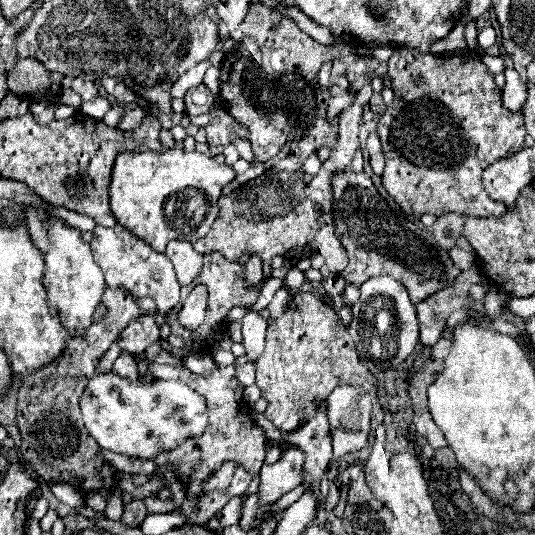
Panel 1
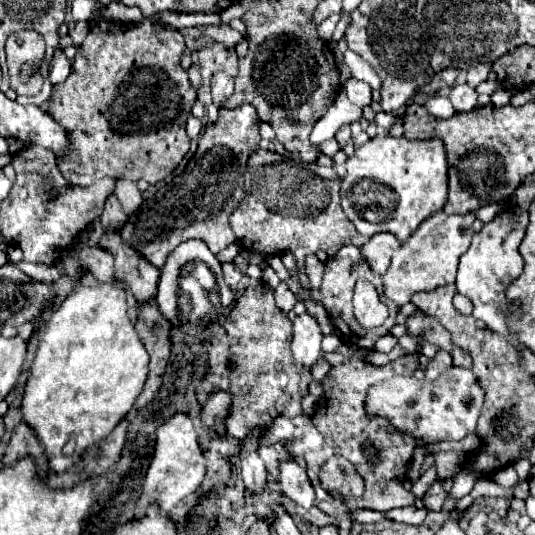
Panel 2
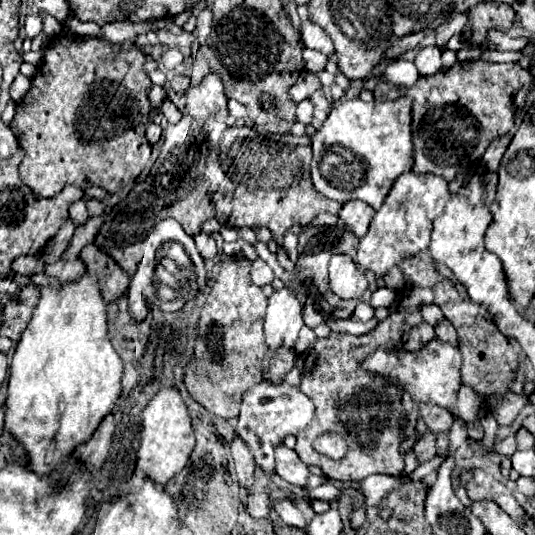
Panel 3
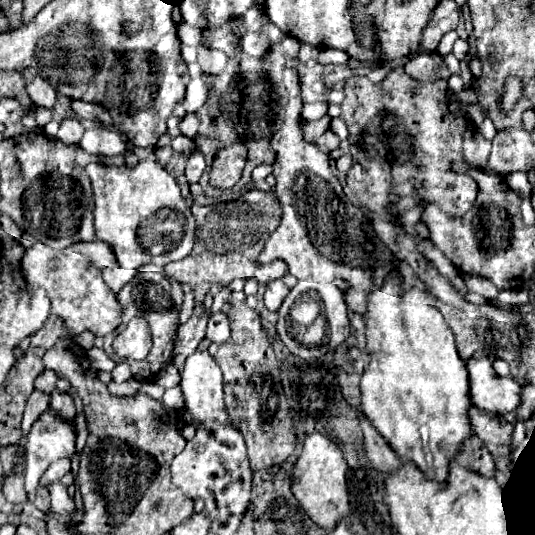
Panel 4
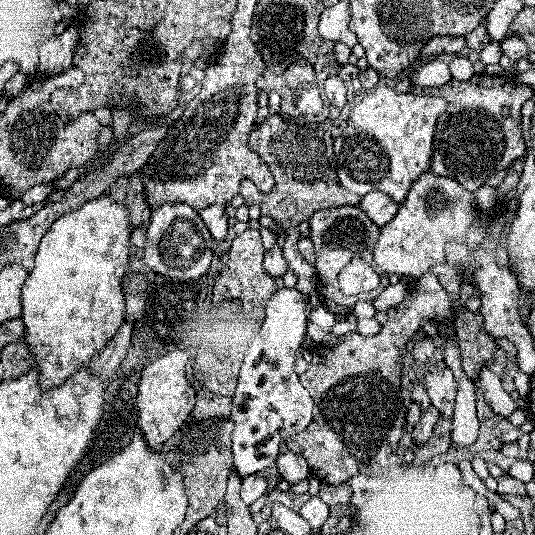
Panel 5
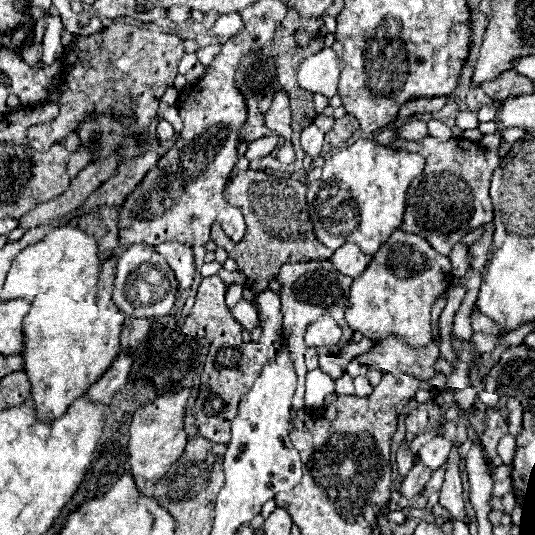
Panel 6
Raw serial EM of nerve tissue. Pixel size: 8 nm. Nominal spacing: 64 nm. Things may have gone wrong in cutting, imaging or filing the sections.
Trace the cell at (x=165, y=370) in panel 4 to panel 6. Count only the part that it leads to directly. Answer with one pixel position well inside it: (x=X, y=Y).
(x=319, y=384)

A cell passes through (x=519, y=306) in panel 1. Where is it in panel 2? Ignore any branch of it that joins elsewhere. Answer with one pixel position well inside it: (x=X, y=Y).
(x=48, y=274)

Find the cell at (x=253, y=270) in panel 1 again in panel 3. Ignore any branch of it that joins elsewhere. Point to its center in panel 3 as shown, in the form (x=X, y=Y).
(x=290, y=241)

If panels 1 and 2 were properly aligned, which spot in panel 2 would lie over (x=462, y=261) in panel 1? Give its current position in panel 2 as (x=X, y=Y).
(x=111, y=228)

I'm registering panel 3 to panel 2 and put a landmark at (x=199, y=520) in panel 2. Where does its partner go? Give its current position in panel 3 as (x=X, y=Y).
(x=190, y=499)

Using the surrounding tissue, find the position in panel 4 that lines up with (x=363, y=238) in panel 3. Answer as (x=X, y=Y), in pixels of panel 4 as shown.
(x=116, y=298)

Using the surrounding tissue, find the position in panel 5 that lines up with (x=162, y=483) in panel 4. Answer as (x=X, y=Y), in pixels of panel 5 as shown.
(x=318, y=417)

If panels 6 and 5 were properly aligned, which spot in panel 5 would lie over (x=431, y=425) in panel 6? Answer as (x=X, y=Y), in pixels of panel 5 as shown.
(x=441, y=361)

